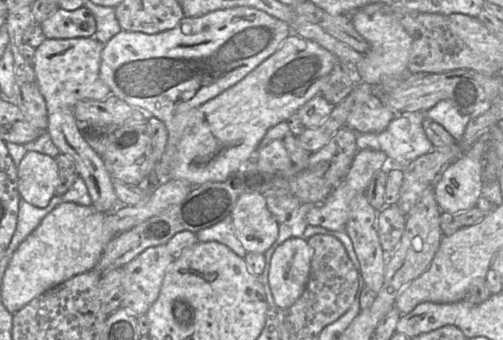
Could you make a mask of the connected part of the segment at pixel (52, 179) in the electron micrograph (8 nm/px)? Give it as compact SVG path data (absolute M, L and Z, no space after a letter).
M28 151L17 165L20 197L36 207L46 207L56 194L59 183L55 158Z

